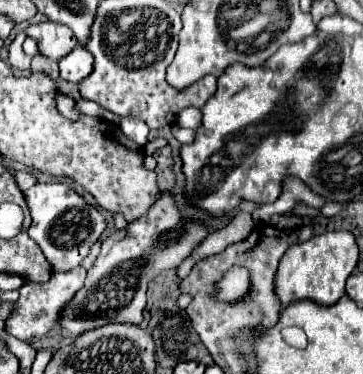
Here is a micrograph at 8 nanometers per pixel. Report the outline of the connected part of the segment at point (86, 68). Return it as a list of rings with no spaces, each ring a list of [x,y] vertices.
[[[81,46],[73,48],[69,56],[59,60],[59,74],[67,82],[81,82],[91,74],[91,70],[93,70],[93,56]]]

